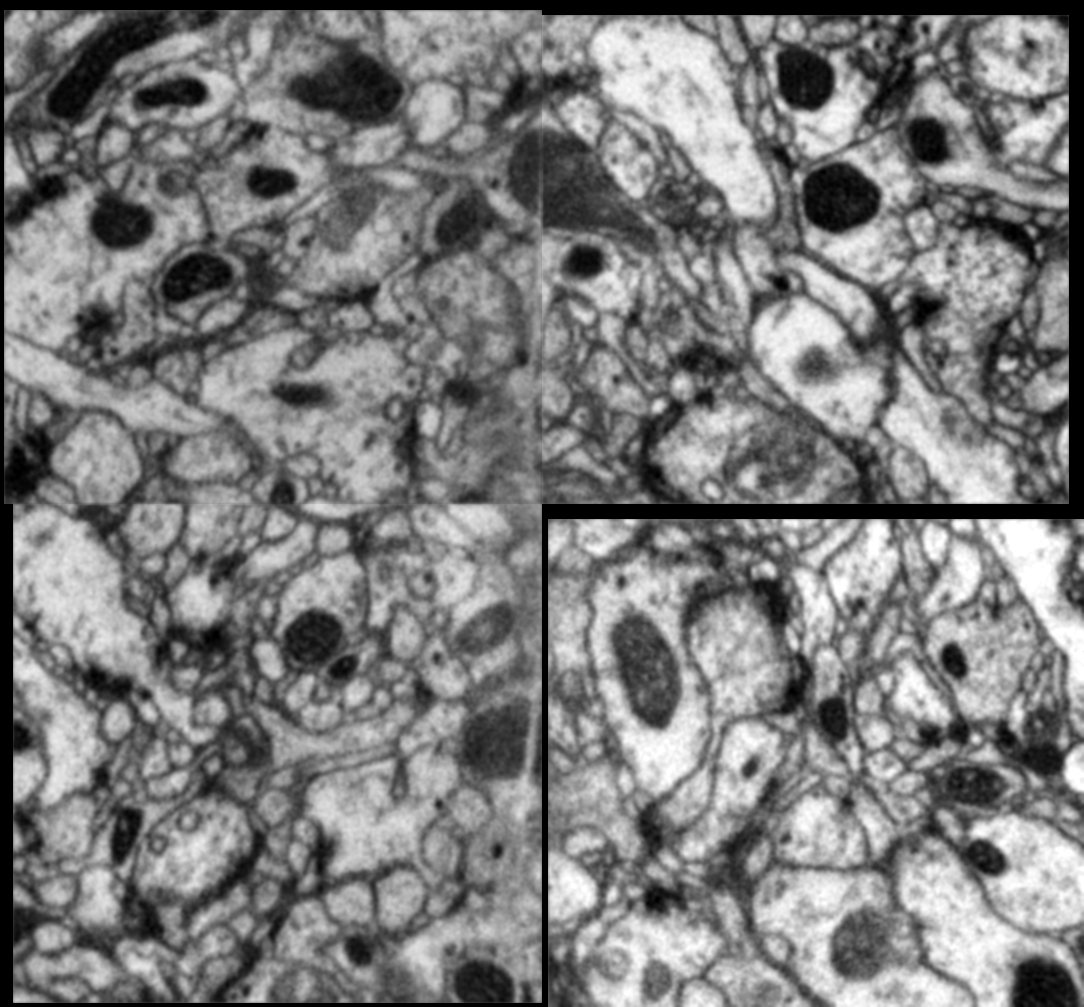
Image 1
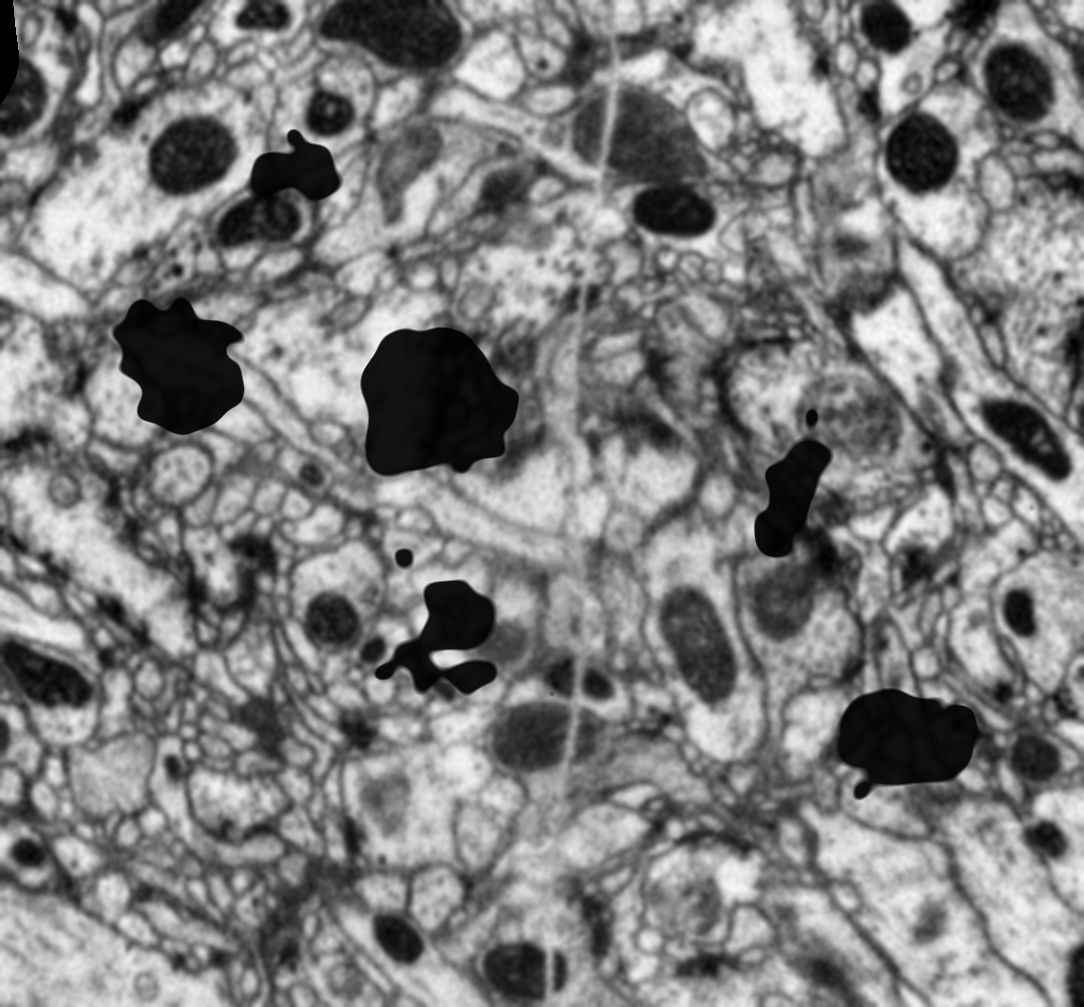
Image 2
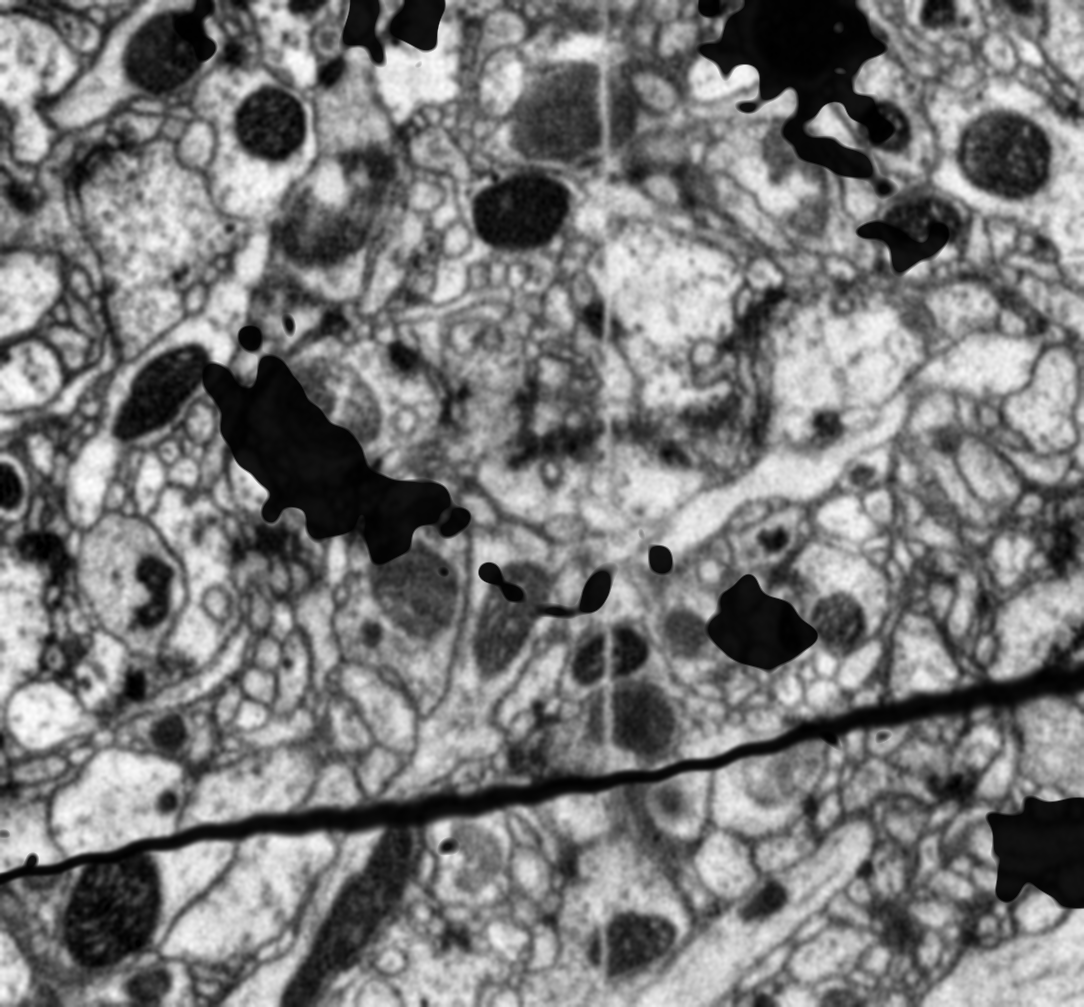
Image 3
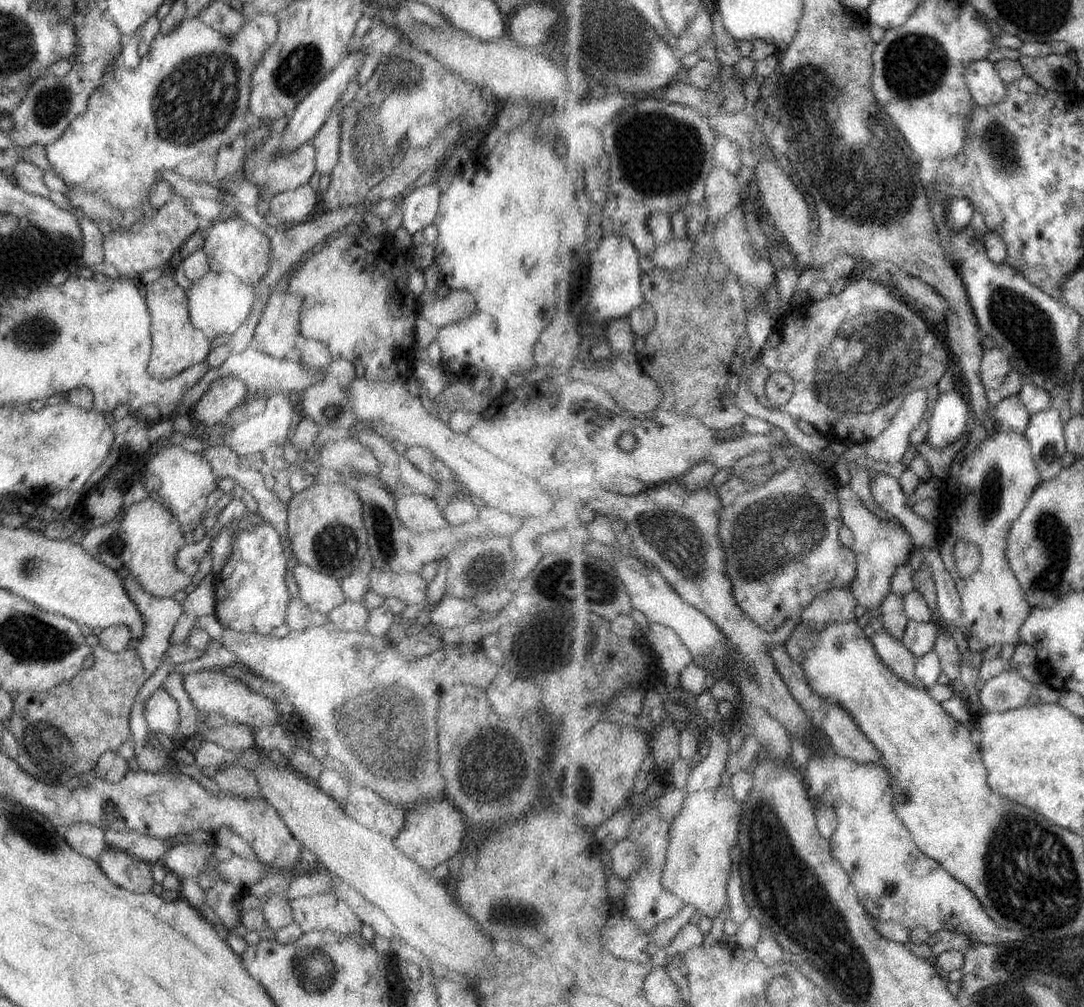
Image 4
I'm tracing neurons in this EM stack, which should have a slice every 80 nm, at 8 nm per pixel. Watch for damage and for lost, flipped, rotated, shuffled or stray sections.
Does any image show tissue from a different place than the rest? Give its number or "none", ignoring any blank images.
none

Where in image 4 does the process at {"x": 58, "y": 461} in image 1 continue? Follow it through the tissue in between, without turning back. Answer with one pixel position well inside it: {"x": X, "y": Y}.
{"x": 174, "y": 344}

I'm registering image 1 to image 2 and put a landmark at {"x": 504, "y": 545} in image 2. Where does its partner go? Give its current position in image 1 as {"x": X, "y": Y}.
{"x": 473, "y": 550}

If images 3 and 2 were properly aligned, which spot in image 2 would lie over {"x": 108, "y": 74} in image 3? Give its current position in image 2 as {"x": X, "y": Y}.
{"x": 1081, "y": 104}

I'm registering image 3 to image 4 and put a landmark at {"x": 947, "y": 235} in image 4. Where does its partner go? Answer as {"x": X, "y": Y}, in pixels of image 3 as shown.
{"x": 242, "y": 292}

